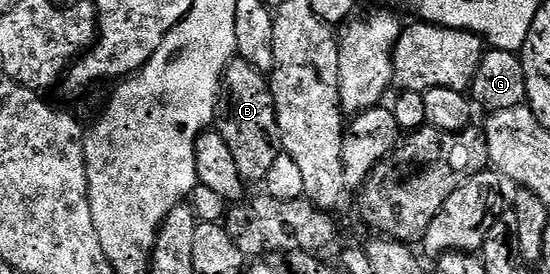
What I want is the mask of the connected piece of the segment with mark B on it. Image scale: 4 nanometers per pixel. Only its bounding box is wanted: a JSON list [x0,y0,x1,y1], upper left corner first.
[214,58,282,181]

